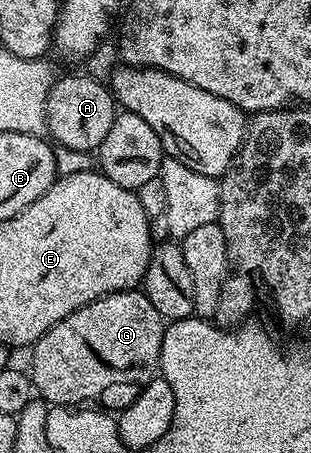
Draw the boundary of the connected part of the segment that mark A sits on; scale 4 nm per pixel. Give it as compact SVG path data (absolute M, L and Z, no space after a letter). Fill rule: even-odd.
M65 75L54 82L45 102L45 126L54 144L72 151L96 152L115 114L112 90L89 75ZM114 107L114 108L113 108Z

